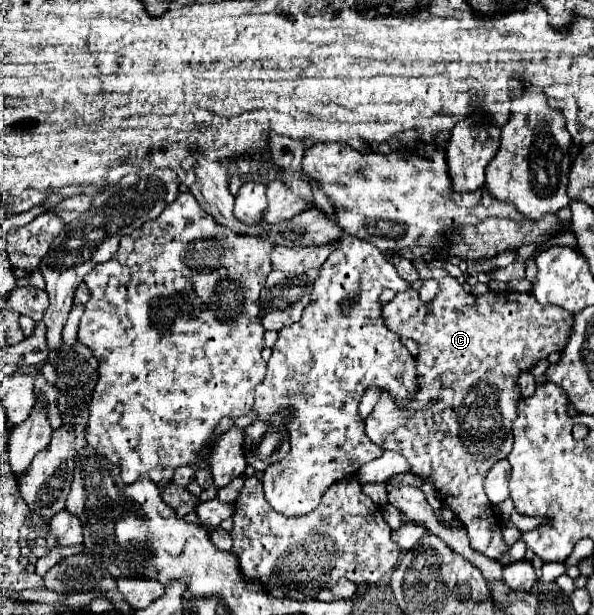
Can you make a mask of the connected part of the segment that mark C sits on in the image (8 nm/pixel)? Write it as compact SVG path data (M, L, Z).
M436 267L436 279L440 283L440 291L432 303L420 303L418 291L408 289L404 293L396 293L386 305L382 305L384 325L398 337L410 337L420 345L420 353L416 357L420 389L404 407L396 405L392 395L382 393L374 411L366 417L366 435L378 447L400 453L408 461L412 475L434 485L444 507L450 509L468 529L472 549L498 561L508 553L510 545L502 539L502 523L484 493L484 477L494 463L506 459L510 453L512 419L516 417L516 403L520 399L520 373L546 359L550 353L566 347L572 329L572 313L560 307L540 307L540 303L532 299L532 293L466 293L462 285L440 267Z

